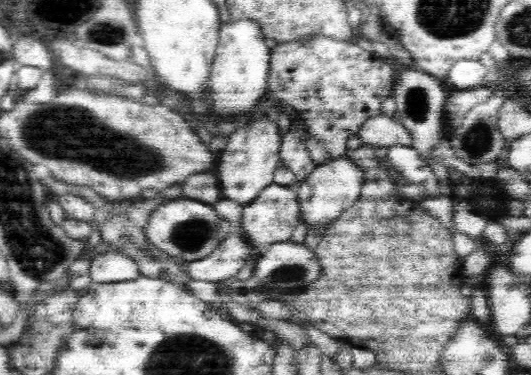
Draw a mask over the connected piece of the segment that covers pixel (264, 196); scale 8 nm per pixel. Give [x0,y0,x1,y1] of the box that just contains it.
[240,184,300,250]

